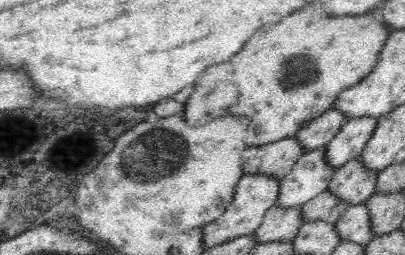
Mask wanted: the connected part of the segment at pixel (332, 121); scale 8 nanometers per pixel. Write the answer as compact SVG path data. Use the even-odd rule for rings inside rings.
M334 107L297 131L295 137L304 147L304 151L310 151L330 143L347 120L346 114Z

